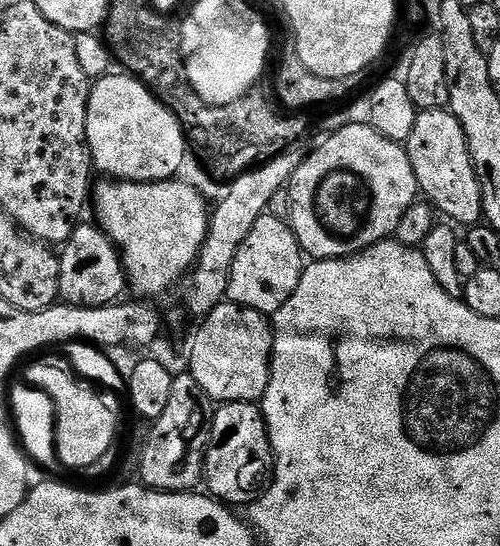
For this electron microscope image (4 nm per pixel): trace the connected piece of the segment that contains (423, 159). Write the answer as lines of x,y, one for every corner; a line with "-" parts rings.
449,109
420,112
415,121
415,129
411,129
411,137
409,142
404,144
404,149
409,155
411,169
415,169
420,194
440,214
442,211
447,218
454,219
449,220
454,224
477,225
482,222
484,199
480,177
477,176
468,149
463,125

